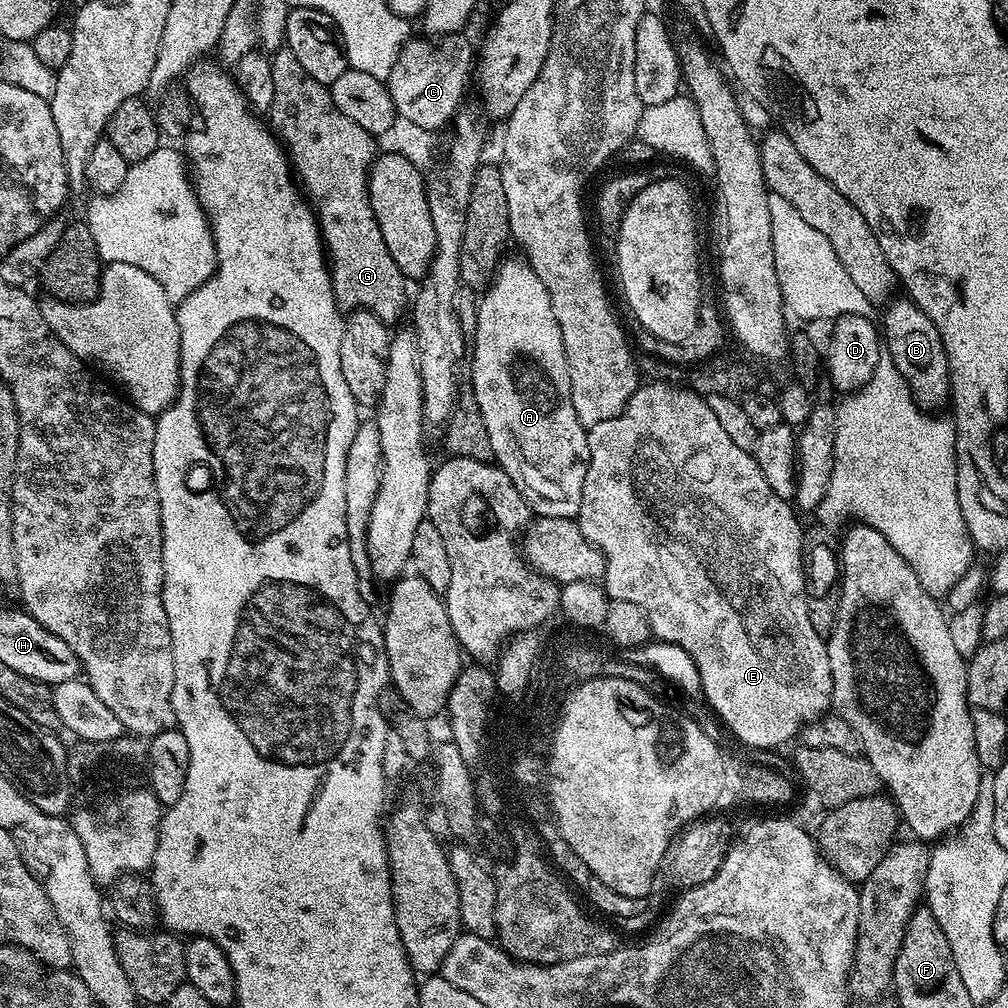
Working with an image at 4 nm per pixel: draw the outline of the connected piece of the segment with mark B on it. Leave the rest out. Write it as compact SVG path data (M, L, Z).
M907 298L895 300L883 309L882 340L886 345L887 355L891 356L902 378L906 378L916 403L925 410L940 410L936 408L943 404L945 407L950 400L950 373L942 338L934 322L930 322L930 318L926 318L926 314L922 314L916 304Z

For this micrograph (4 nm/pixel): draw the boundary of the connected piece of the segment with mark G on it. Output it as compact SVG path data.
M277 51L270 61L273 72L273 101L266 111L269 120L267 123L276 139L286 149L295 179L318 217L328 275L332 277L332 297L341 309L360 309L374 314L389 326L395 325L395 320L406 312L406 278L398 270L394 258L390 258L390 250L386 250L386 242L382 242L382 232L378 230L374 212L370 210L368 202L368 169L378 152L377 141L369 132L362 130L362 126L354 126L354 122L350 122L346 114L337 110L331 91L325 85L314 82L314 78L310 78L306 70L302 70L302 65L292 52Z

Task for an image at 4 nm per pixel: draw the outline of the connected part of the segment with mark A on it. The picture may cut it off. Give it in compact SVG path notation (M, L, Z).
M504 258L501 259L490 283L479 293L479 296L474 304L476 325L473 326L472 332L470 328L472 396L476 399L474 407L480 413L486 428L486 434L490 438L495 463L508 475L510 482L514 482L514 486L520 491L522 498L528 503L529 509L536 516L566 518L567 520L579 517L580 503L582 502L582 482L586 482L586 470L588 469L588 434L570 399L570 374L566 366L566 350L562 346L562 330L558 326L558 318L554 318L550 294L546 290L546 286L538 278L538 274L534 274L532 267L523 259L508 260L508 258Z

